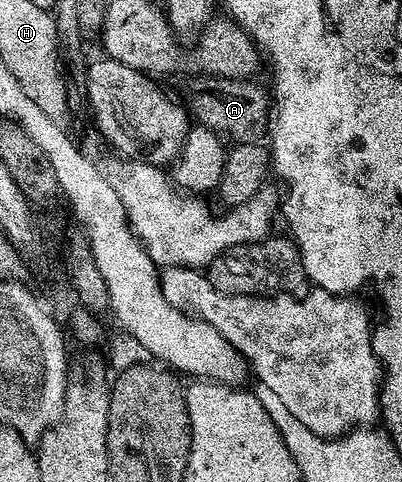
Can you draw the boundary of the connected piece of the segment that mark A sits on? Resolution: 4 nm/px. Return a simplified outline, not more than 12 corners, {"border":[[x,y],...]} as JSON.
{"border":[[197,76],[190,117],[234,145],[268,143],[271,96]]}

